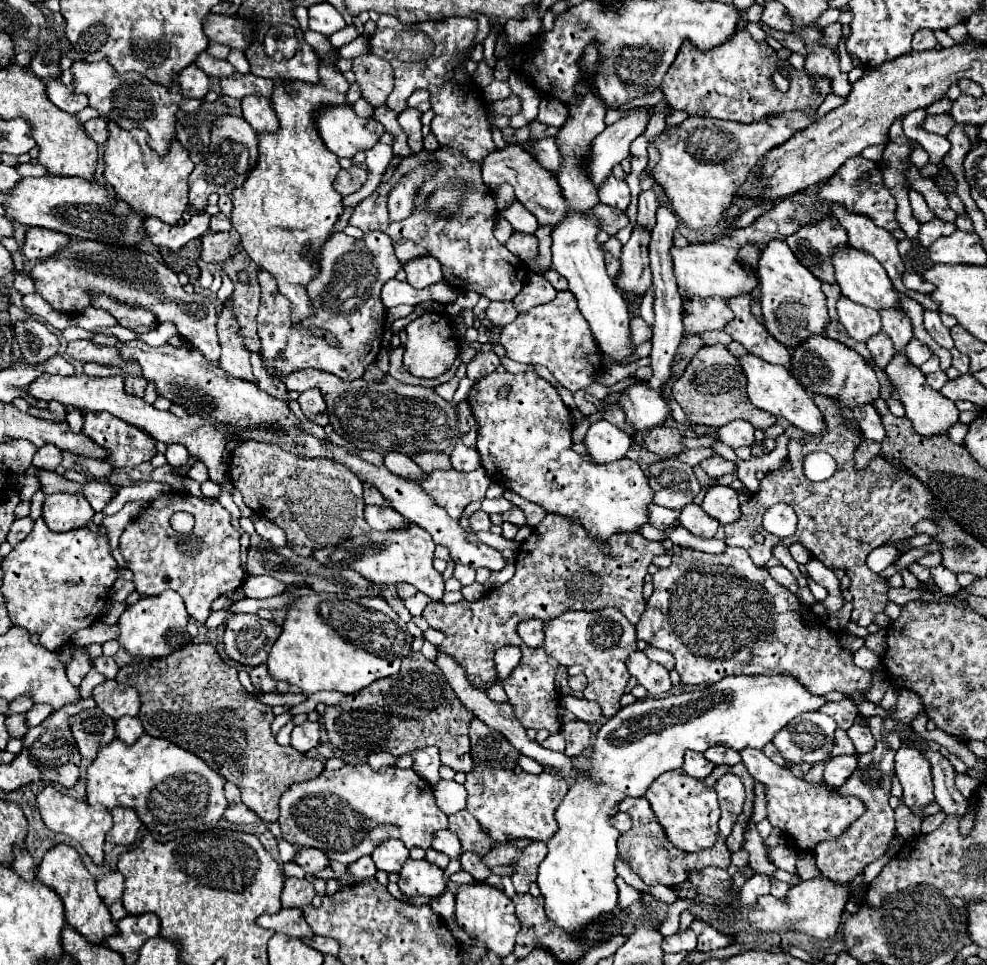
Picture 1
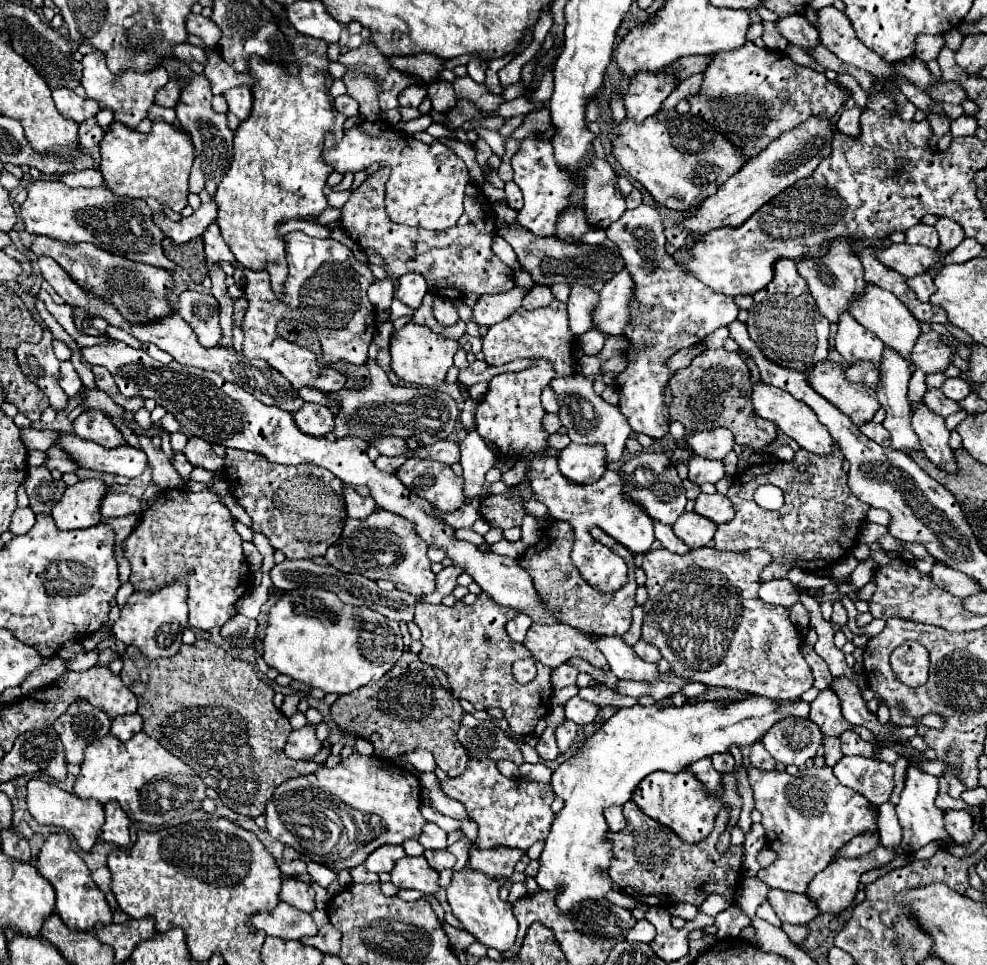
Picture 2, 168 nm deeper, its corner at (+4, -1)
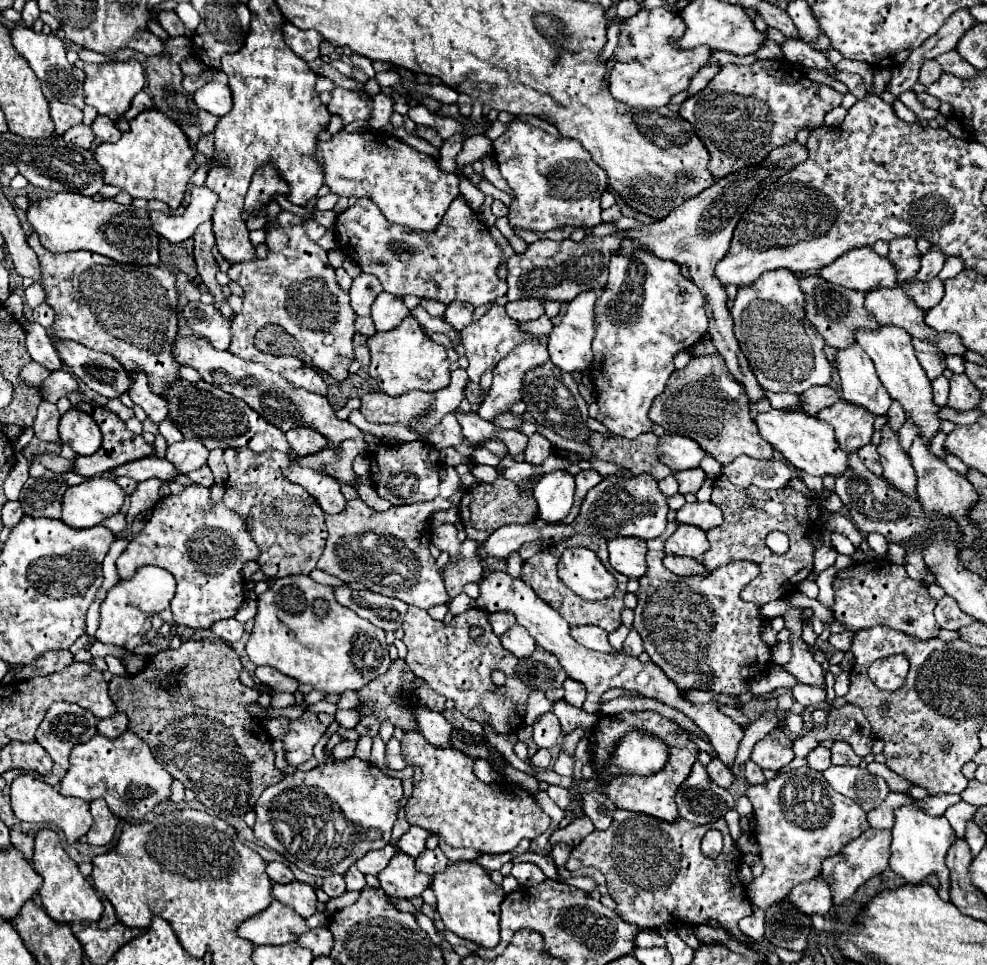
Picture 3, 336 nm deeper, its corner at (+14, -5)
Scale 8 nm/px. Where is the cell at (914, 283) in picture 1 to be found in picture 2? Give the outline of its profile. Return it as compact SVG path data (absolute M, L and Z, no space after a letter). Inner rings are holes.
M924 272L924 274L920 274L920 276L910 278L910 280L908 280L908 286L914 290L916 298L918 298L918 300L922 300L922 302L928 302L928 300L930 300L930 296L936 292L934 282L932 282L932 274L928 274L928 272Z

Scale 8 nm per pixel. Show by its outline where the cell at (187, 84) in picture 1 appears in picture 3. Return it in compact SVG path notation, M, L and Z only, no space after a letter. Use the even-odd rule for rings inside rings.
M138 92L136 96L134 96L134 100L132 100L132 106L130 106L130 110L124 114L128 120L132 120L132 118L136 118L140 112L144 112L144 110L148 110L148 108L152 108L154 106L154 102L152 102L152 98L146 94L146 92Z

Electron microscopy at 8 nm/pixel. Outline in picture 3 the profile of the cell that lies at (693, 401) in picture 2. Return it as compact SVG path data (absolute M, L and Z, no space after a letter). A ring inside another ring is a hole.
M720 354L694 356L686 368L672 372L666 390L650 408L650 420L670 434L682 434L696 440L720 464L730 464L740 454L768 460L772 458L774 448L756 432L748 402L744 388L732 378Z

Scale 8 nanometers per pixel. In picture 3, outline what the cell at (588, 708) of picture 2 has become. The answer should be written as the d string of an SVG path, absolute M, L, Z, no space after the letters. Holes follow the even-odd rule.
M564 700L556 702L554 708L552 708L552 712L558 716L560 726L562 726L562 730L564 730L566 734L572 732L578 724L586 724L586 726L588 726L586 714L584 714L580 708L574 708L574 706L570 706L568 702L564 702Z

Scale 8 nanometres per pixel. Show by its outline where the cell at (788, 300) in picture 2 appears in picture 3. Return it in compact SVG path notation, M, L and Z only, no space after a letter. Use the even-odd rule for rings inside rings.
M766 272L752 288L740 288L730 312L740 348L764 390L804 394L816 384L832 382L832 366L822 352L824 338L804 314L804 294L794 272Z

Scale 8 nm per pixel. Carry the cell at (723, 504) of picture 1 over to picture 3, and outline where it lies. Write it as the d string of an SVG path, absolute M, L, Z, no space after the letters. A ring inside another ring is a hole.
M712 502L684 504L676 514L676 522L692 524L692 526L698 526L702 530L710 530L710 528L722 524L722 512Z

